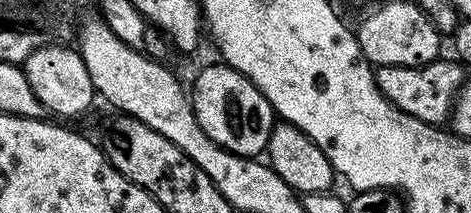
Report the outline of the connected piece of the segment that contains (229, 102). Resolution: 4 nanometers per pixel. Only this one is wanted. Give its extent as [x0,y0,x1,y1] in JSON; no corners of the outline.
[193,63,277,158]

